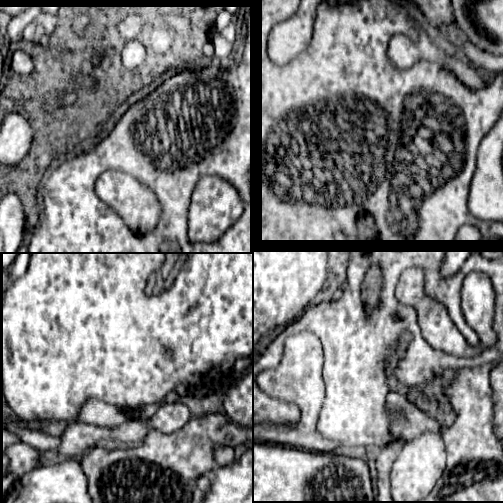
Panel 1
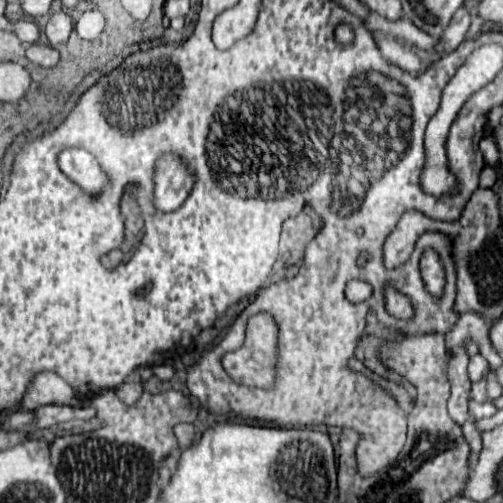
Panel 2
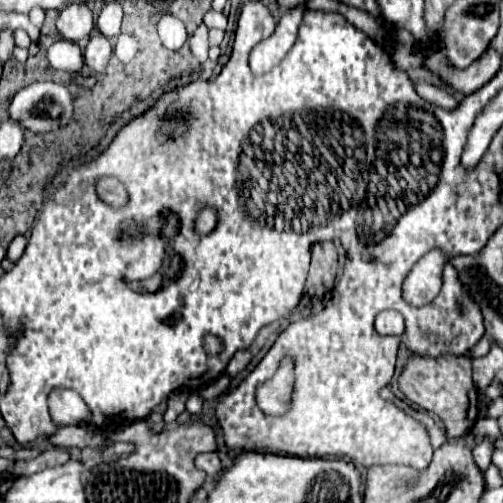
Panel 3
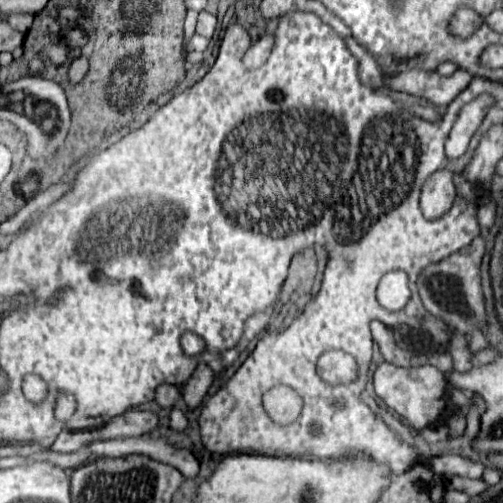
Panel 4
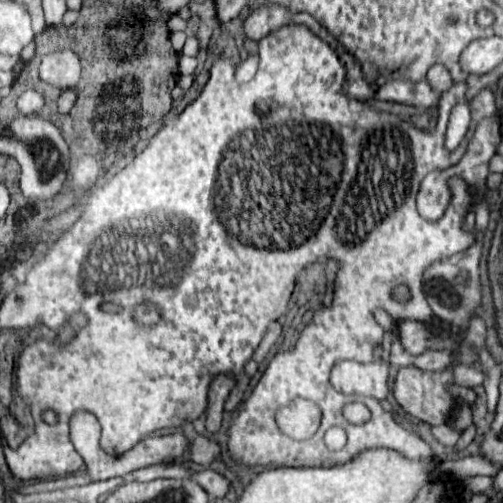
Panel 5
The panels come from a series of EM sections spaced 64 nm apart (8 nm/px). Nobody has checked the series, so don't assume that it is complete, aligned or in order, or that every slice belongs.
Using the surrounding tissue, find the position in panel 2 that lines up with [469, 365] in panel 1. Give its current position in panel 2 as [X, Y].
[428, 338]

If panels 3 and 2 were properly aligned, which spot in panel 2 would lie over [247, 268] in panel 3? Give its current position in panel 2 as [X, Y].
[216, 239]

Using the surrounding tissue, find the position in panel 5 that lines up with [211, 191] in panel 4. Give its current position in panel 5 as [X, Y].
[213, 210]

